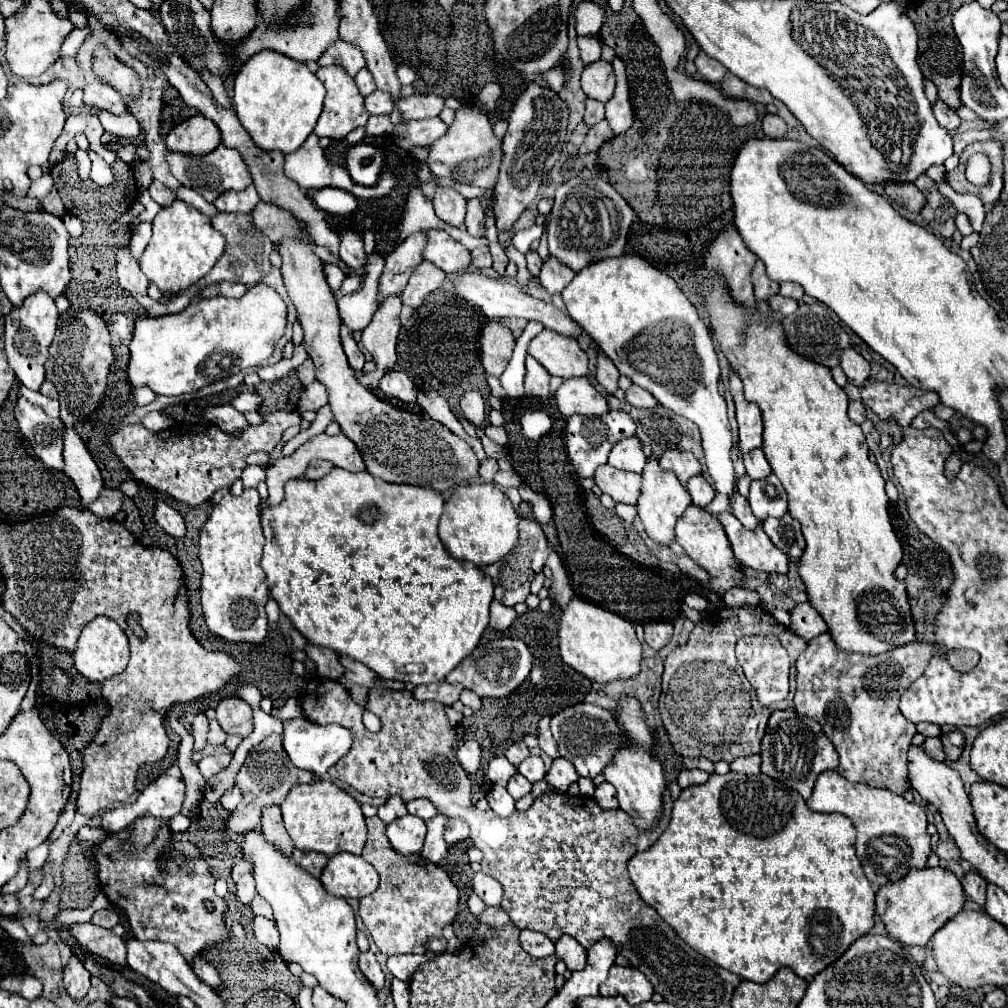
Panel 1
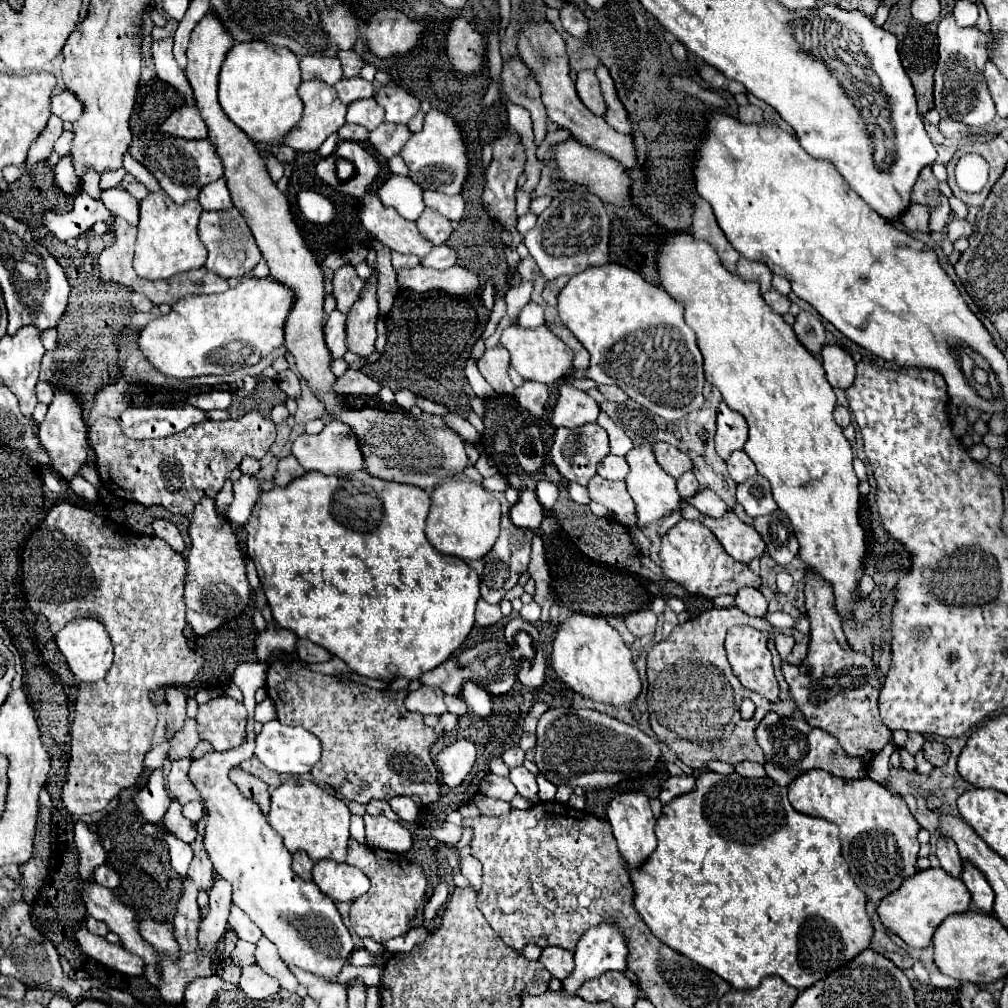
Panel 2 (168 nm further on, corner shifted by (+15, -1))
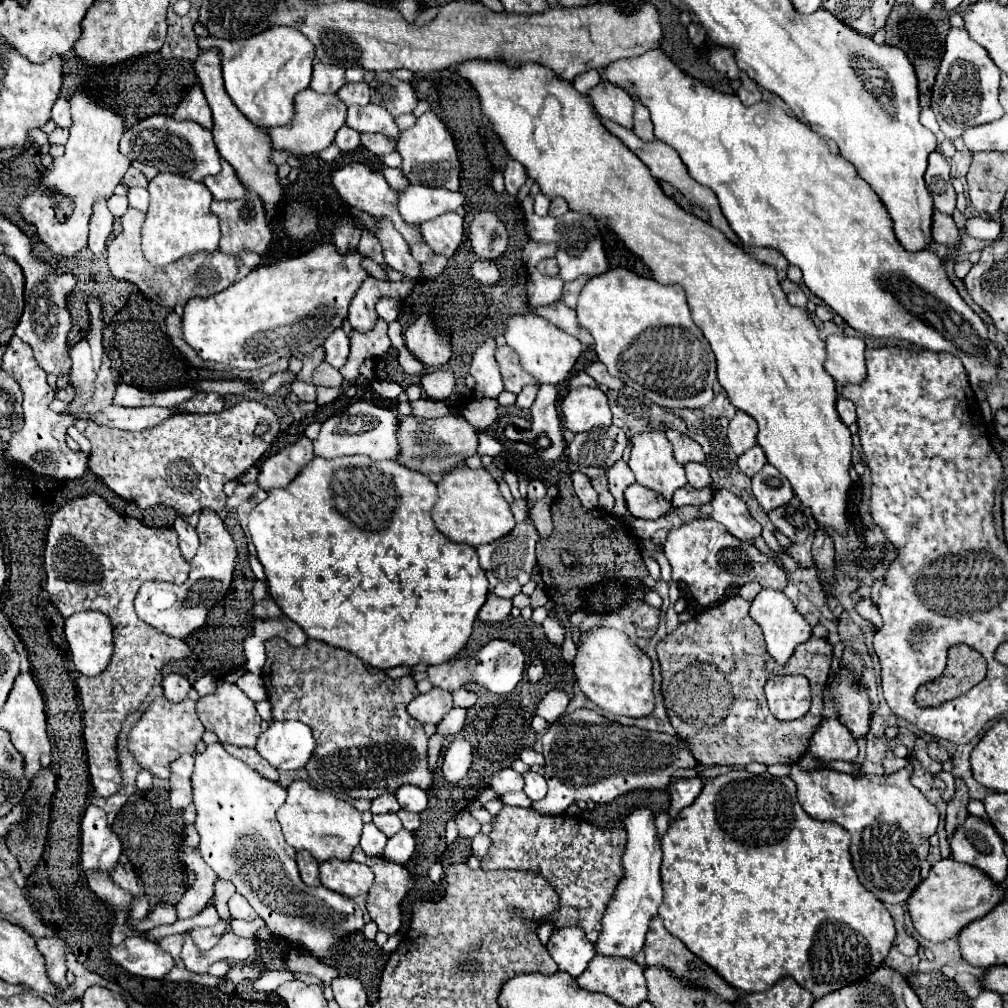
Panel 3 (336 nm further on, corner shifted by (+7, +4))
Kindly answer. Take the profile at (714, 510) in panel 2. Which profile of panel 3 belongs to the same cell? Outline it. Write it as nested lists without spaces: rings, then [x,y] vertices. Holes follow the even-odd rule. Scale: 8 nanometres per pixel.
[[[680,488],[680,492],[676,492],[676,496],[672,498],[672,506],[684,506],[684,504],[692,504],[692,506],[704,506],[712,500],[714,490],[702,488],[702,490],[694,490],[694,488]]]

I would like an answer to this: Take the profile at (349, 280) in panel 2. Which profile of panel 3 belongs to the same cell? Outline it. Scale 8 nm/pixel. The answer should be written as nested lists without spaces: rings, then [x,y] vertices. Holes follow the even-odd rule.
[[[368,276],[362,286],[358,288],[356,296],[350,302],[350,312],[348,312],[348,320],[352,324],[354,330],[368,330],[374,326],[374,320],[378,318],[376,314],[376,302],[380,298],[394,298],[394,300],[404,300],[412,288],[414,288],[416,280],[400,280],[400,282],[386,282],[386,280],[378,280],[374,276]]]

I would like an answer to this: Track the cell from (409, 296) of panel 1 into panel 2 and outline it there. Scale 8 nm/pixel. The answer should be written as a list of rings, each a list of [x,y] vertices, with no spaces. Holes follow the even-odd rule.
[[[392,251],[392,265],[394,265],[396,269],[414,267],[414,265],[418,265],[418,263],[420,263],[420,259],[418,259],[416,255],[400,255],[400,253]]]

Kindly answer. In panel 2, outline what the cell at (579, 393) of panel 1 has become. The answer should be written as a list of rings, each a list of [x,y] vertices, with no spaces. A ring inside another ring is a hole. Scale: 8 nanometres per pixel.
[[[562,385],[558,403],[552,413],[552,423],[556,427],[576,429],[586,423],[596,423],[598,413],[600,407],[588,393],[578,391],[572,385]]]

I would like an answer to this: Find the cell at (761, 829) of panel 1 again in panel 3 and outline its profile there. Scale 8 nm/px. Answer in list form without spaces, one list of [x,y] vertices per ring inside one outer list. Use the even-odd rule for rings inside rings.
[[[732,770],[706,780],[704,790],[694,800],[694,804],[684,808],[662,836],[664,858],[660,870],[664,900],[658,908],[658,914],[662,916],[664,926],[670,934],[680,938],[686,944],[686,948],[690,948],[690,952],[694,952],[700,960],[714,966],[720,972],[720,976],[724,976],[734,988],[740,988],[744,992],[764,992],[772,988],[776,980],[792,976],[802,988],[808,988],[814,994],[814,998],[820,998],[828,992],[834,992],[836,988],[842,988],[844,984],[850,984],[852,980],[858,980],[860,976],[864,978],[868,972],[872,972],[872,968],[878,968],[894,942],[896,930],[886,906],[880,900],[876,900],[876,896],[872,896],[872,892],[868,892],[856,876],[850,858],[848,830],[844,830],[836,822],[820,822],[816,818],[810,818],[796,802],[794,794],[790,794],[792,790],[796,790],[796,786],[788,776],[774,778],[770,774],[750,774],[746,770]]]

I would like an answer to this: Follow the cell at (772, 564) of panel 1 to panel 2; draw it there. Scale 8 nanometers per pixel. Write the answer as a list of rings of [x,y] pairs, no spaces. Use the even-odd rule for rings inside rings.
[[[680,505],[680,513],[682,513],[682,519],[694,519],[694,521],[704,523],[718,537],[718,541],[722,543],[726,553],[732,555],[736,561],[750,563],[754,557],[762,557],[762,553],[766,549],[762,537],[756,533],[756,529],[742,523],[732,511],[728,511],[726,517],[714,519],[714,517],[702,515],[692,505]]]

